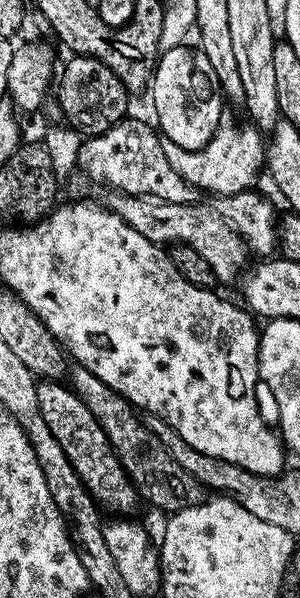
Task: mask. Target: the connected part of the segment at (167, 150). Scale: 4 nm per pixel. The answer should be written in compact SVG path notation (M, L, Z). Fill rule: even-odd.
M221 122L216 133L208 139L205 148L189 150L170 142L170 138L160 136L162 154L166 154L166 162L178 170L178 174L187 184L193 184L201 193L213 192L216 198L233 196L239 192L247 192L265 167L265 141L260 141L261 129L255 126L239 128L236 124Z

